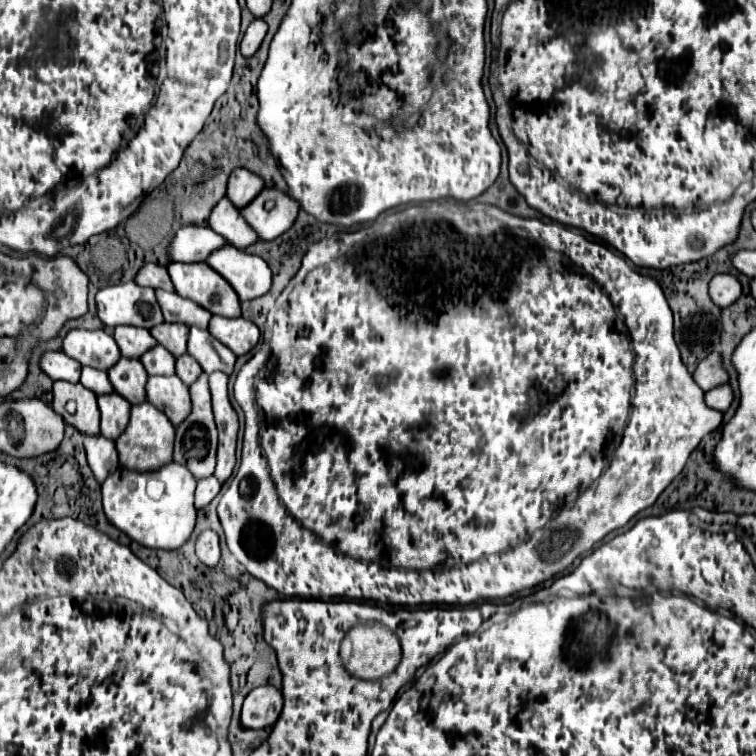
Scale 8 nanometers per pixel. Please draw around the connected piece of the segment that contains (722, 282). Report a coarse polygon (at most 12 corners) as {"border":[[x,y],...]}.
{"border":[[714,275],[710,297],[718,307],[736,303],[742,285],[734,275]]}

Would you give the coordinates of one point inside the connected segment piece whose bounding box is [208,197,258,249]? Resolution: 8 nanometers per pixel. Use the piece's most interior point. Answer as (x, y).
(226, 219)

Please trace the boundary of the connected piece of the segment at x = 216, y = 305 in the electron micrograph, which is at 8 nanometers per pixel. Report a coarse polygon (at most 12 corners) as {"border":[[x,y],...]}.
{"border":[[170,263],[176,293],[240,317],[232,285],[208,263]]}

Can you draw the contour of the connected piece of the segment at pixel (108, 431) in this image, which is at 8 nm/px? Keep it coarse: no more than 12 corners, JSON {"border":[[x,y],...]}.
{"border":[[118,393],[100,395],[100,433],[116,441],[128,425],[130,403]]}

